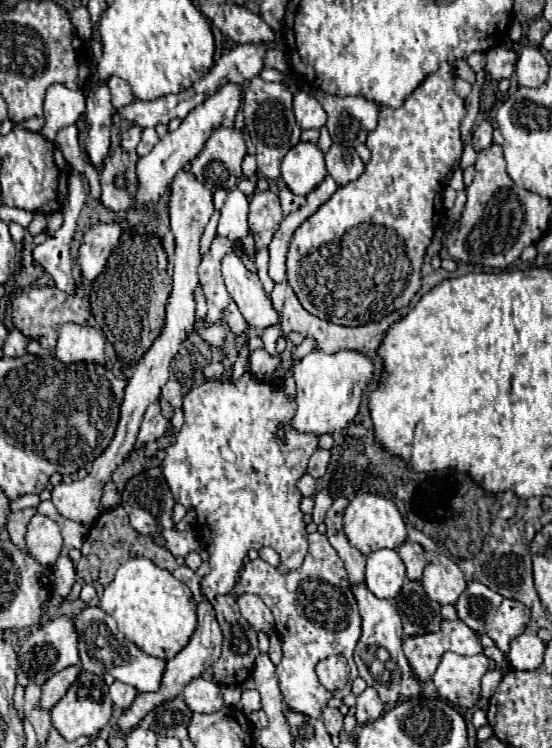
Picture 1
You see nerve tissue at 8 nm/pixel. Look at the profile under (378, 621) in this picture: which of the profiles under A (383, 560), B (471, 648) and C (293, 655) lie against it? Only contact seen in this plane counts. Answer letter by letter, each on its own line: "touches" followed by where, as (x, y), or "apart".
A: touches (375, 595)
B: touches (409, 662)
C: touches (360, 629)

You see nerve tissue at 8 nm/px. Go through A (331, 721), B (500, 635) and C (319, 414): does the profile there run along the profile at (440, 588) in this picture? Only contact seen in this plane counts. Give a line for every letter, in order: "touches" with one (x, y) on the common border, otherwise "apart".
A: apart
B: touches (462, 592)
C: apart

